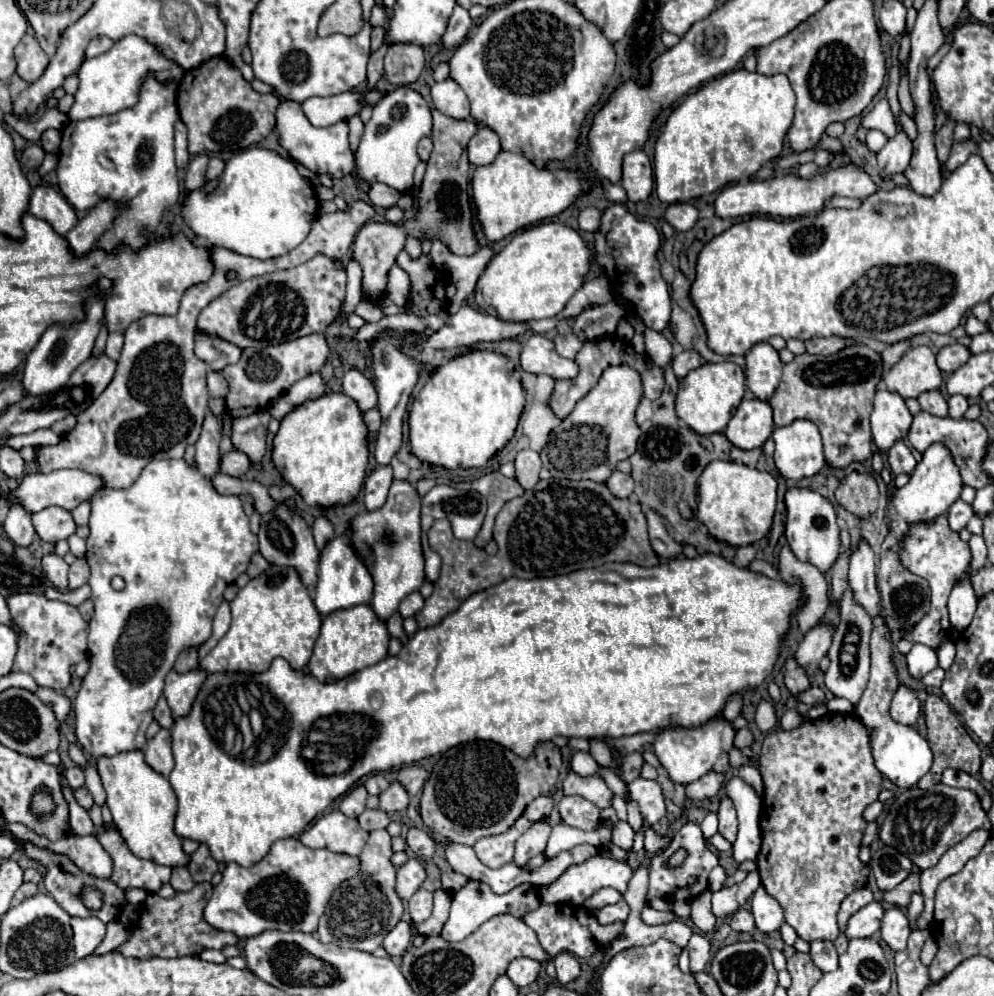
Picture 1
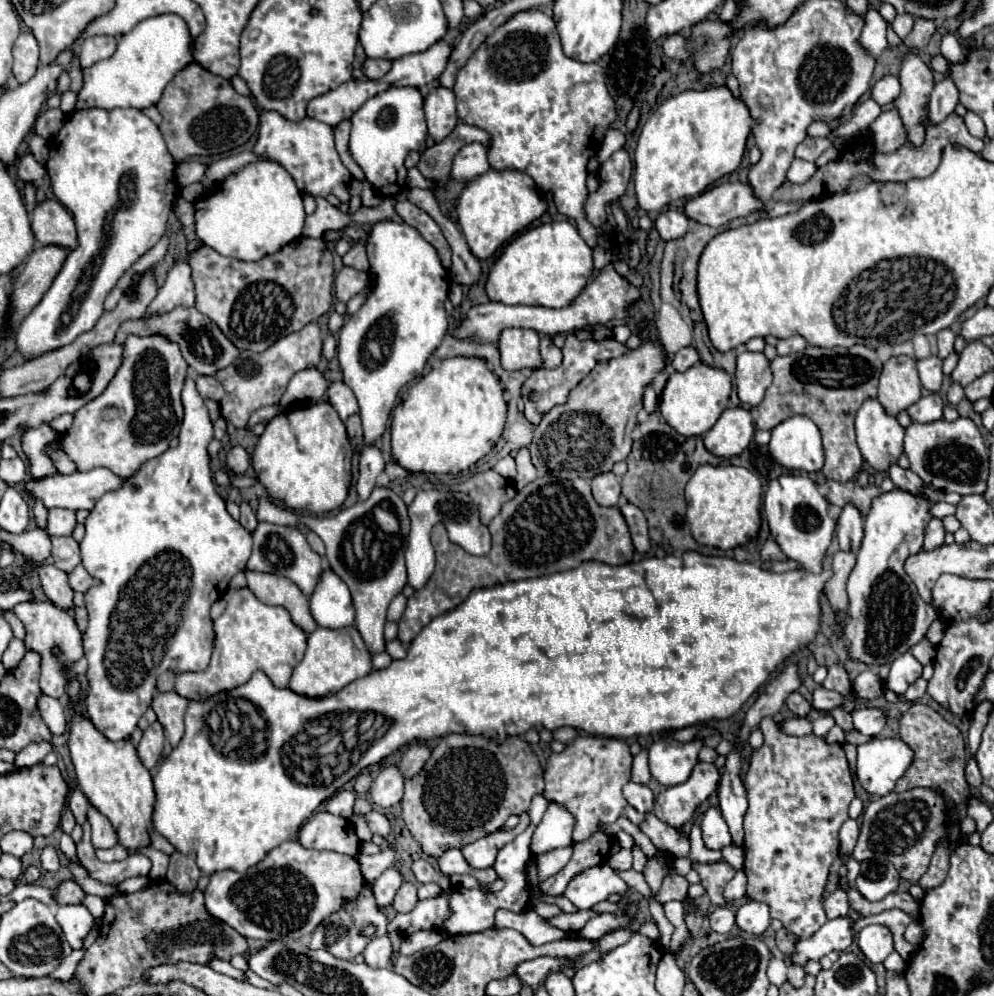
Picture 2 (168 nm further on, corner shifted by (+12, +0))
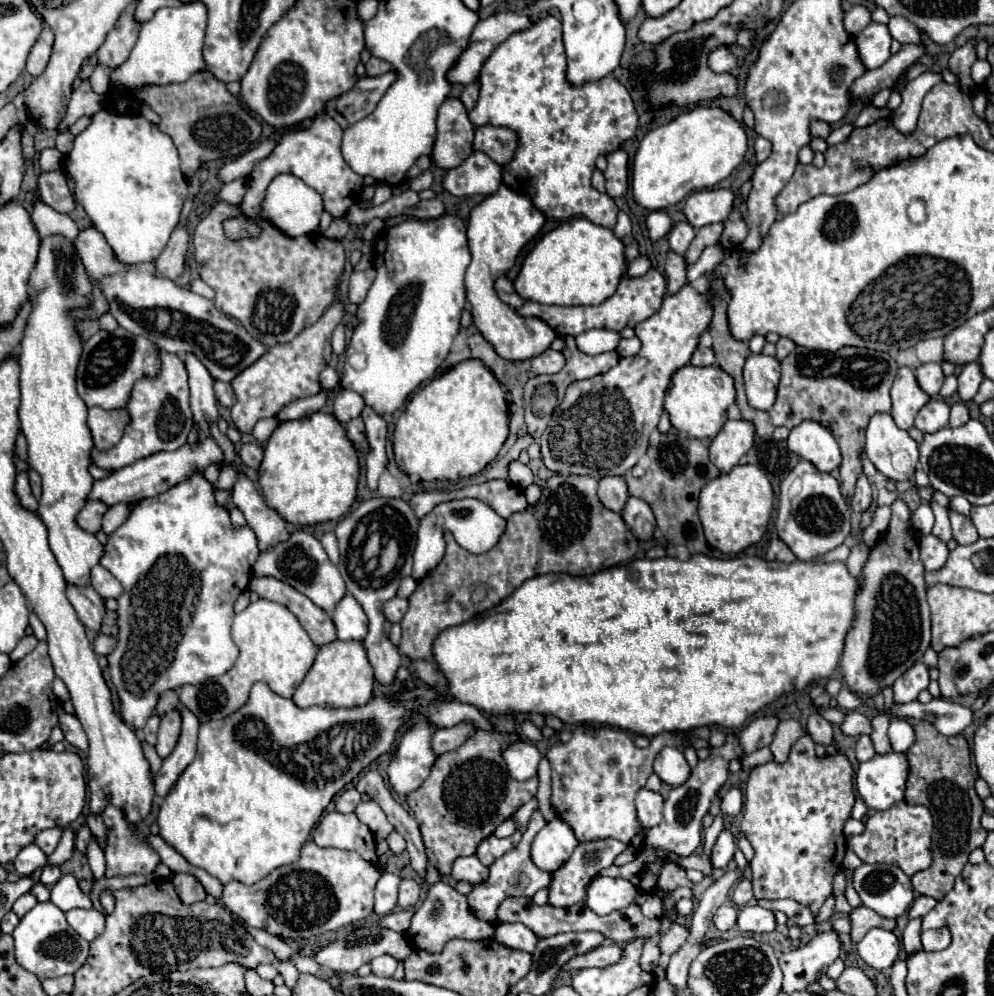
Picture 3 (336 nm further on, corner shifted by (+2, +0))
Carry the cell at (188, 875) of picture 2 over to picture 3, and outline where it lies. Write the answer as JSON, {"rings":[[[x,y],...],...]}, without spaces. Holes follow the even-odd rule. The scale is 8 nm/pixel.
{"rings":[[[174,874],[172,884],[184,904],[194,904],[194,902],[200,902],[206,898],[204,886],[192,874]]]}

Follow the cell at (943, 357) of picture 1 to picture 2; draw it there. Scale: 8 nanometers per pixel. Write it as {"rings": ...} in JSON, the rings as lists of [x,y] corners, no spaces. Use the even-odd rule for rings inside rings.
{"rings":[[[930,356],[926,360],[916,362],[916,366],[922,388],[926,388],[928,392],[936,392],[942,384],[942,360],[938,356]]]}

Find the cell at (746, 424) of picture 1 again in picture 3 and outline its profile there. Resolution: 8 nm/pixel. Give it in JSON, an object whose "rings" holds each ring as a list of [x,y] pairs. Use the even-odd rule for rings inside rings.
{"rings":[[[728,420],[710,444],[710,460],[720,472],[732,470],[740,458],[752,448],[756,428],[748,420]]]}

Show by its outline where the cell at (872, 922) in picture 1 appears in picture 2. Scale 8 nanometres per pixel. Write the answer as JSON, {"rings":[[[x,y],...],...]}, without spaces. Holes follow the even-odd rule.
{"rings":[[[844,916],[828,920],[818,932],[814,932],[814,936],[796,942],[794,952],[784,958],[786,966],[790,966],[790,964],[806,966],[808,960],[820,960],[822,956],[830,954],[832,950],[844,952],[854,940],[854,932],[852,932],[850,924],[852,924],[852,920],[844,918]]]}

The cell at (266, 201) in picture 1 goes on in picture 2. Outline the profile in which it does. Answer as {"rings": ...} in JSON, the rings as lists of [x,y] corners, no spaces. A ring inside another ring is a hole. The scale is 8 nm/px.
{"rings":[[[252,162],[238,174],[226,178],[214,192],[202,196],[196,204],[196,236],[222,256],[244,262],[260,260],[278,252],[302,236],[304,204],[292,176],[276,162]]]}

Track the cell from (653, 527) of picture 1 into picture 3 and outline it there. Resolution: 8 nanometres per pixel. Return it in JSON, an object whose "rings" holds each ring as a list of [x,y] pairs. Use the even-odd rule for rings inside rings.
{"rings":[[[630,496],[624,506],[622,518],[638,540],[652,540],[652,532],[656,528],[656,518],[652,514],[652,508],[644,500]]]}

